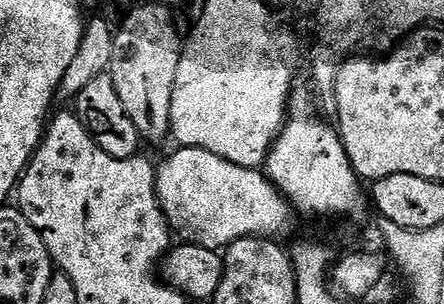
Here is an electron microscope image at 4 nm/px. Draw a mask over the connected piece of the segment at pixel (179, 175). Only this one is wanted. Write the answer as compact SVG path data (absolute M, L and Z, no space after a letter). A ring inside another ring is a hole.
M183 146L175 150L164 165L159 165L156 194L164 209L164 219L181 241L224 250L229 244L251 236L279 237L294 209L263 171L226 162L226 158L210 154L210 150Z

